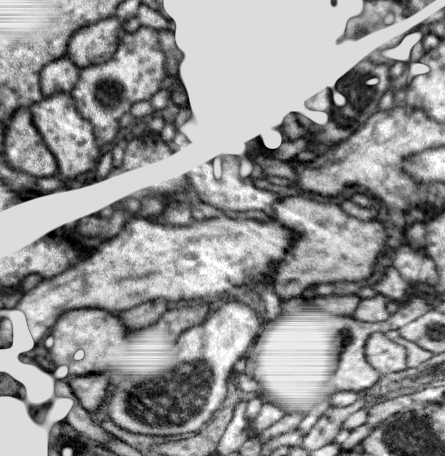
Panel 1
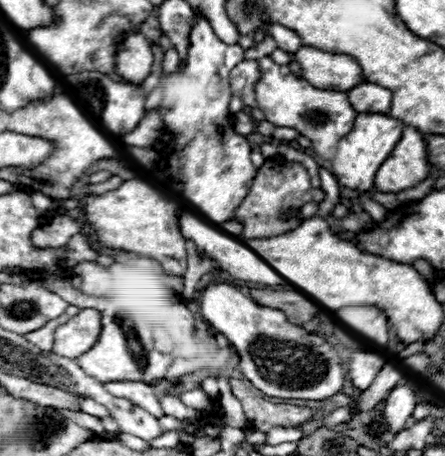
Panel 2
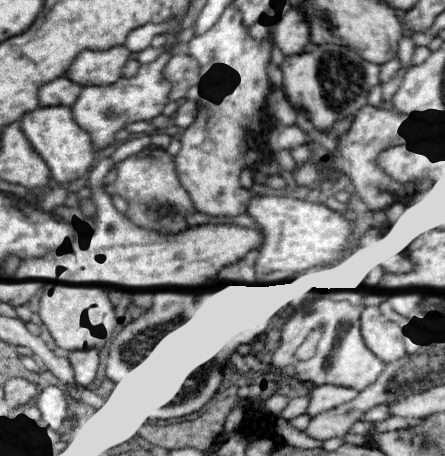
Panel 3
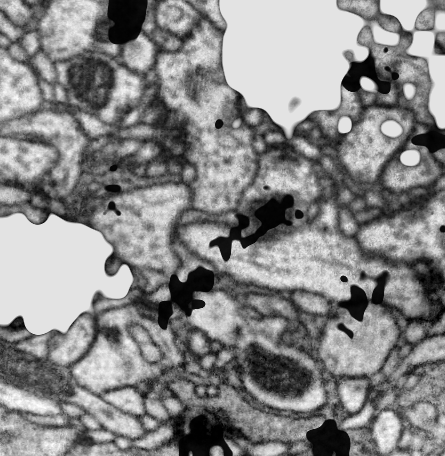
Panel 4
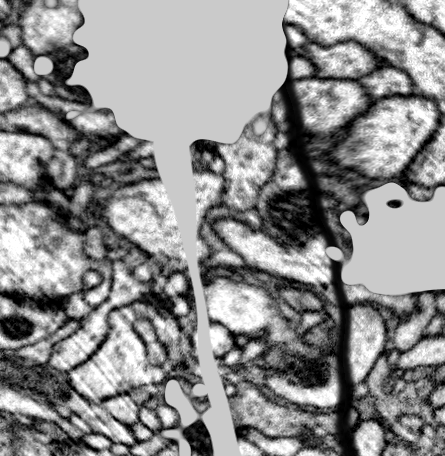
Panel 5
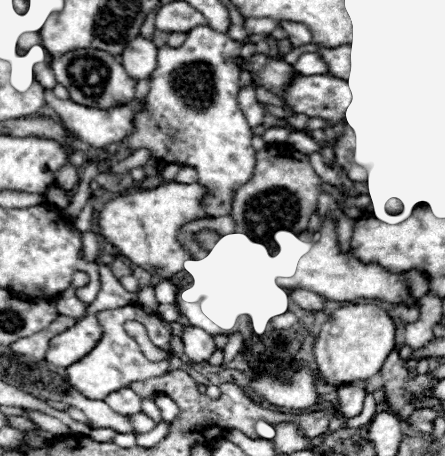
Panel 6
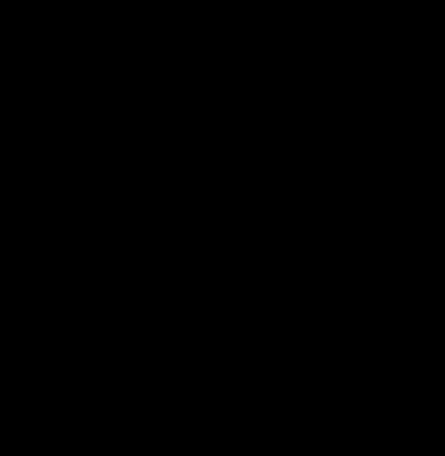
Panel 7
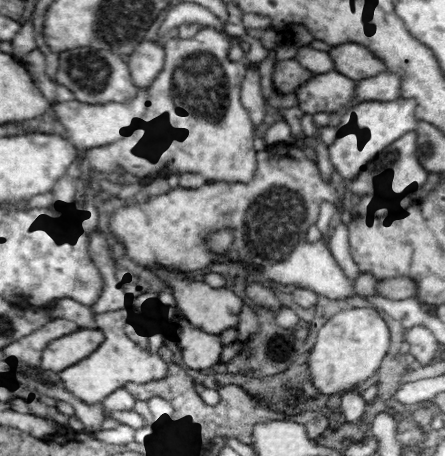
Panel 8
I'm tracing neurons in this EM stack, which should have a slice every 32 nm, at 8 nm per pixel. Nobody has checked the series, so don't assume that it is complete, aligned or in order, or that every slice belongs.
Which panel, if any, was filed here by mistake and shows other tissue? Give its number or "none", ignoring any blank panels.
none

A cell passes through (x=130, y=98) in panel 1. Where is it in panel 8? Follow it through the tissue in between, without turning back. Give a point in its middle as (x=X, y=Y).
(x=327, y=93)

